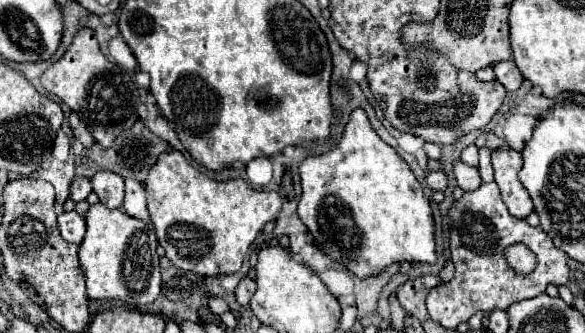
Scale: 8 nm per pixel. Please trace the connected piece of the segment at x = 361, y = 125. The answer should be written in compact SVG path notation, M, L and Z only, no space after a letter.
M353 111L337 147L329 153L323 153L321 157L307 157L299 167L299 175L303 189L297 207L299 219L307 225L319 249L325 251L333 261L343 263L357 277L363 279L377 275L393 261L435 263L433 217L429 201L425 199L421 185L407 163L373 131L365 111Z

